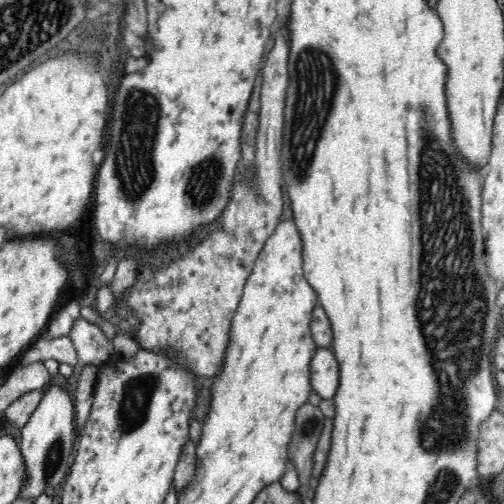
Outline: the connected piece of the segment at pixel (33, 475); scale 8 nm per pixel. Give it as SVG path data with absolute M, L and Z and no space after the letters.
M51 385L44 391L39 405L21 428L19 451L23 460L24 478L18 489L17 500L36 500L41 494L52 492L64 480L76 437L70 397L57 385Z

